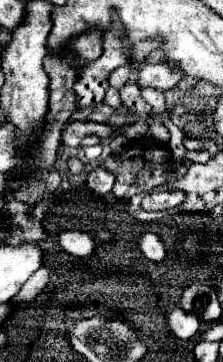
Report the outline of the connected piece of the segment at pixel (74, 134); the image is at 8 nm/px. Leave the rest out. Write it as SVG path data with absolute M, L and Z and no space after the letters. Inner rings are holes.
M68 122L64 132L62 132L62 142L66 146L74 146L78 148L80 146L80 140L84 136L90 136L90 134L96 134L100 138L106 138L114 132L114 128L110 126L104 126L104 124L96 124L96 122Z

